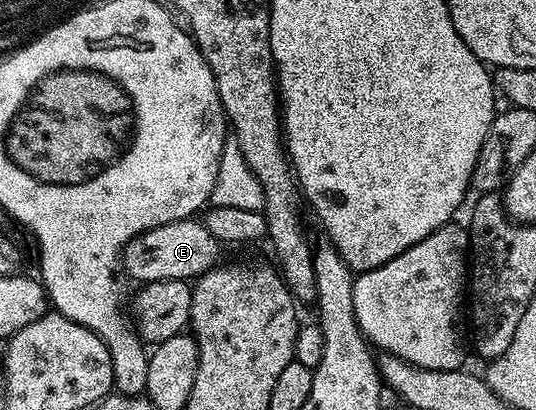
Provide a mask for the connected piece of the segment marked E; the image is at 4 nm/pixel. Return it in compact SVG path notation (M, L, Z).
M197 217L185 218L136 235L122 249L122 266L125 273L127 275L130 273L138 284L164 280L184 282L199 278L213 266L219 265L218 250L220 243L214 239L212 232L208 232L208 228L201 220Z

